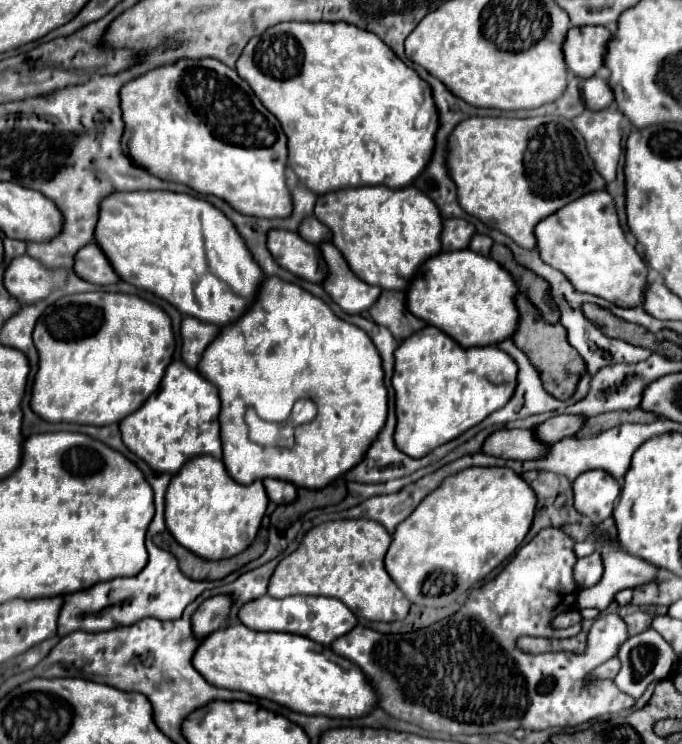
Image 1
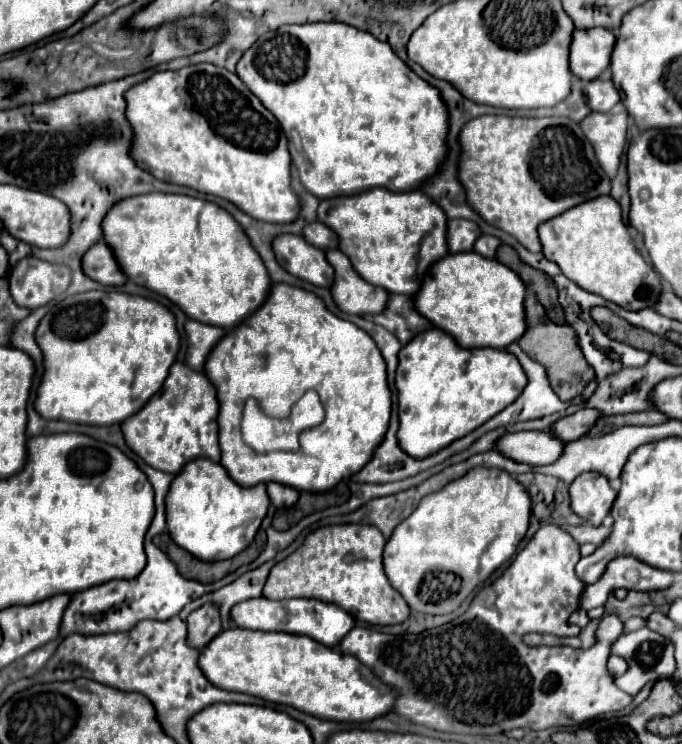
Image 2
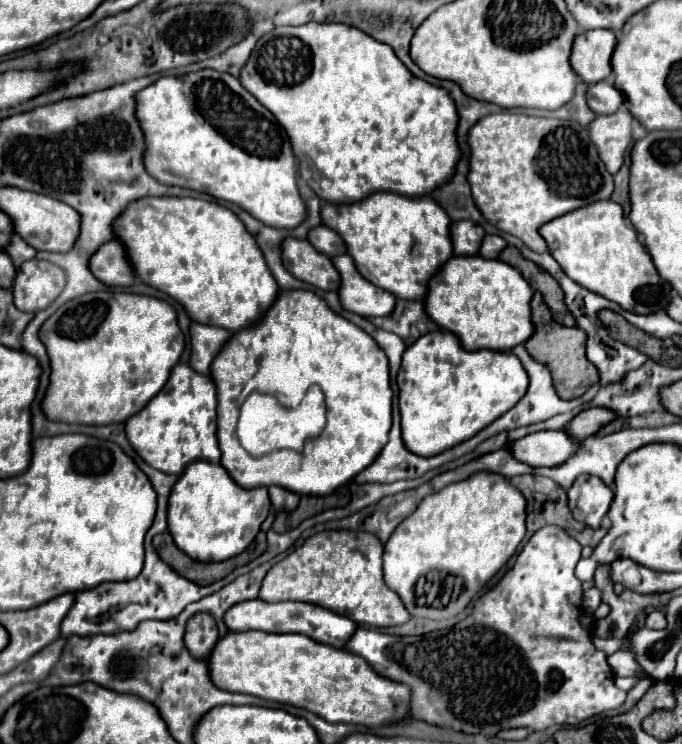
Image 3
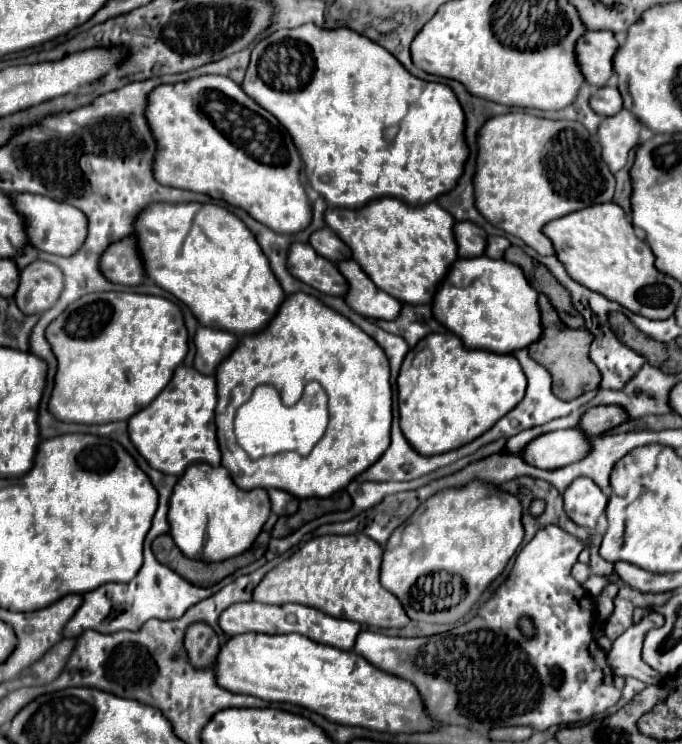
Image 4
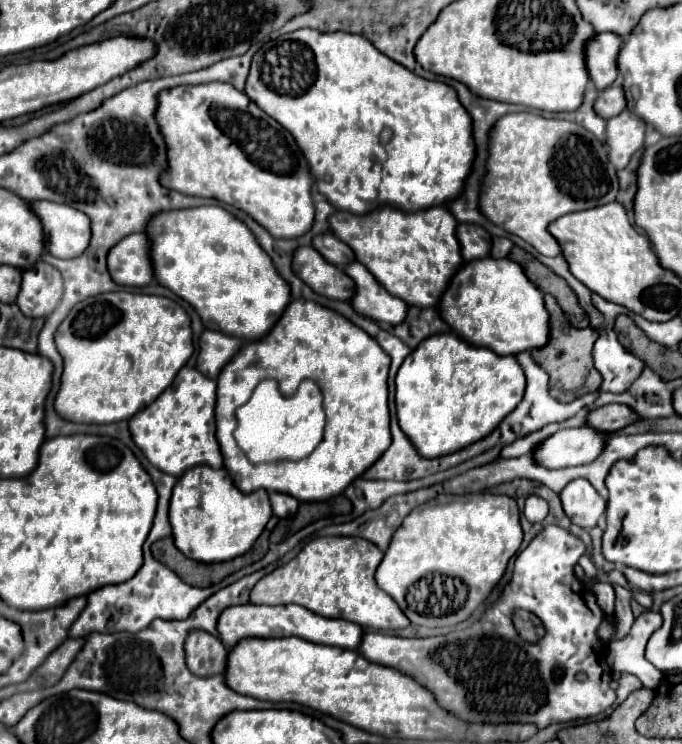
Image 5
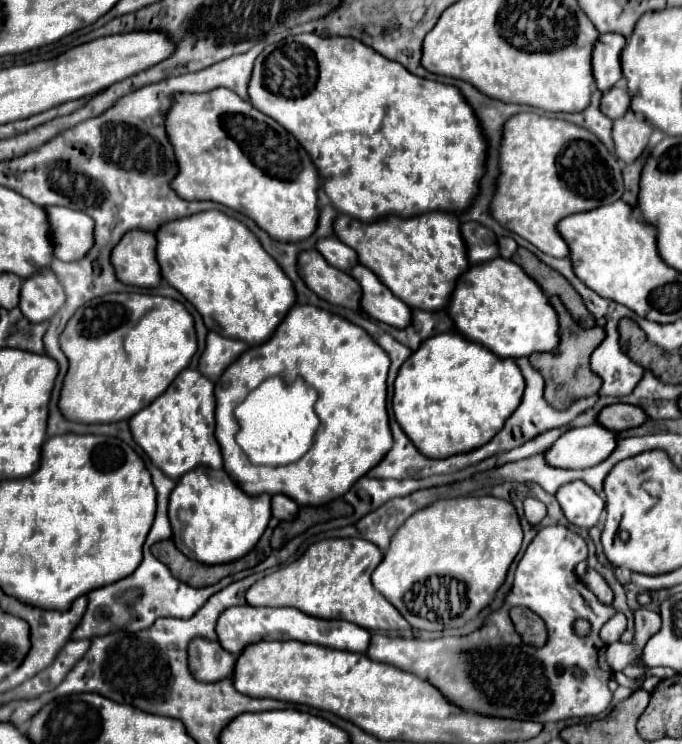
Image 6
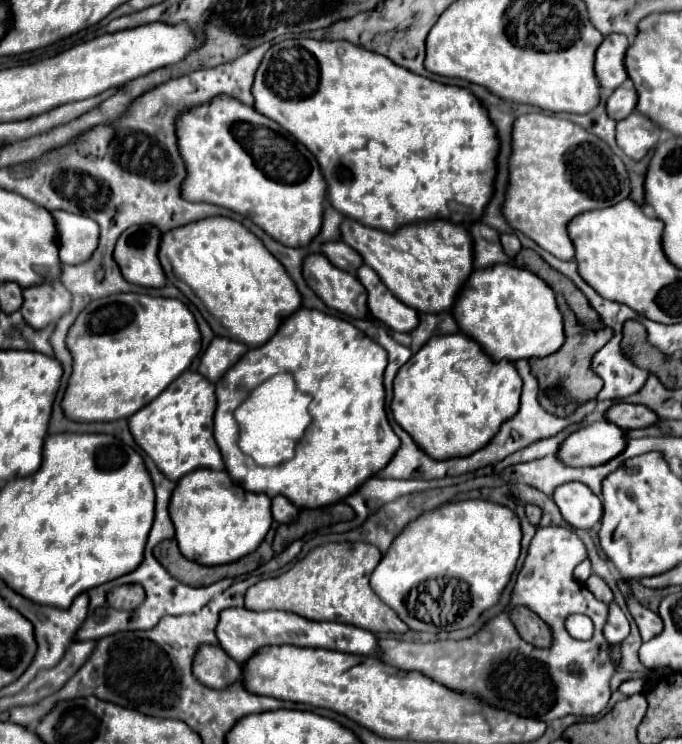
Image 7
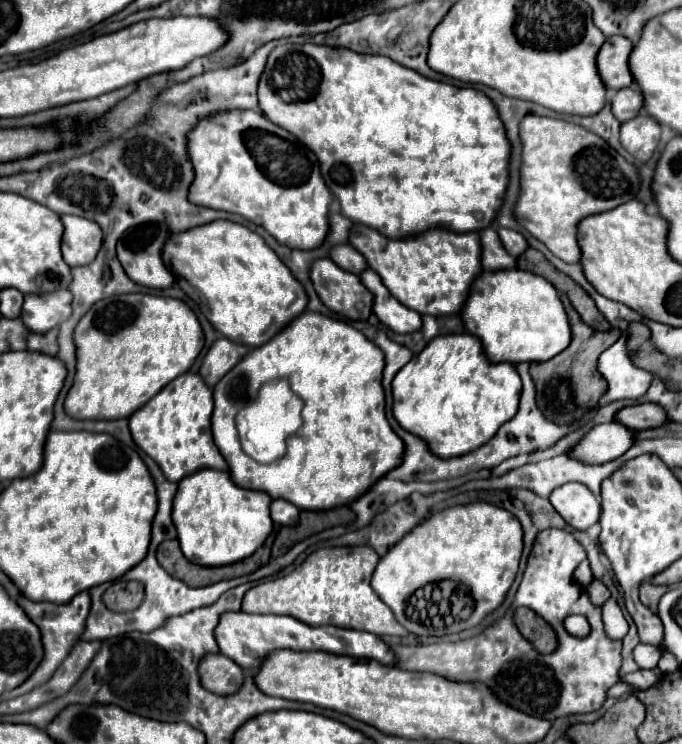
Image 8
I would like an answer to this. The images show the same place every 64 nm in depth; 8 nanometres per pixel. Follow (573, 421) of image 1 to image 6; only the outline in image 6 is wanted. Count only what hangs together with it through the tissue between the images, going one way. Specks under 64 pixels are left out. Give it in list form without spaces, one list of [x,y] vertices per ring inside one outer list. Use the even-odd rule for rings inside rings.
[[[610,404],[606,408],[600,410],[596,422],[612,432],[622,432],[626,428],[634,428],[634,426],[640,426],[644,424],[648,418],[646,414],[632,406],[632,404]]]

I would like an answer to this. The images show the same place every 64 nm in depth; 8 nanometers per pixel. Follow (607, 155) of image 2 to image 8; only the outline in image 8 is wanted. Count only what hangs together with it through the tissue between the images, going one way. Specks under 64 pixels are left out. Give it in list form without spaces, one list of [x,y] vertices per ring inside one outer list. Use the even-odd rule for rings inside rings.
[[[638,114],[636,118],[620,126],[620,142],[634,156],[636,162],[644,164],[650,160],[660,142],[660,124],[648,114]]]

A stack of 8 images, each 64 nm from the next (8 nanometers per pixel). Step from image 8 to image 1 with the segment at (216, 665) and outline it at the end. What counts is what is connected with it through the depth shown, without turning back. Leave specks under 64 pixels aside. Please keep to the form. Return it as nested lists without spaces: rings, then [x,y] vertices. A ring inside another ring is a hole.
[[[220,594],[220,596],[212,596],[208,600],[204,600],[200,604],[200,608],[196,610],[196,614],[192,616],[192,628],[196,630],[194,634],[202,640],[208,634],[216,632],[228,618],[230,614],[230,606],[232,606],[232,596],[230,594]]]

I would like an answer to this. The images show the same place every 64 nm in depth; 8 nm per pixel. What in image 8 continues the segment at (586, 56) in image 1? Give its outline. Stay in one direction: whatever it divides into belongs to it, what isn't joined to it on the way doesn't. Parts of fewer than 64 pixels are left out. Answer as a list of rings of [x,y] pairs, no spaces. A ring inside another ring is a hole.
[[[624,36],[606,38],[604,46],[596,56],[596,66],[606,88],[620,90],[632,84],[632,74],[628,68],[628,56],[632,52],[632,42]]]

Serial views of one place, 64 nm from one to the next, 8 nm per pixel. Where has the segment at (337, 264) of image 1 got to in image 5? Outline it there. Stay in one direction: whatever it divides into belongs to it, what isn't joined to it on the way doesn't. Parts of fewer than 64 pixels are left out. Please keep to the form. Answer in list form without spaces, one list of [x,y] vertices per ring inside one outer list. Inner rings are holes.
[[[350,262],[344,272],[356,282],[356,298],[350,304],[358,314],[388,324],[400,324],[406,318],[408,306],[388,294],[360,262]]]

